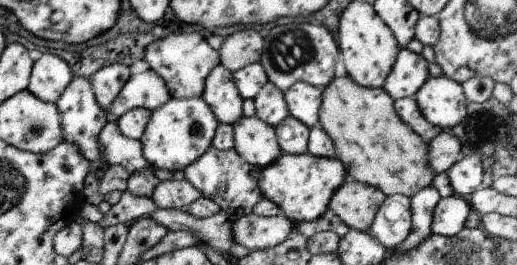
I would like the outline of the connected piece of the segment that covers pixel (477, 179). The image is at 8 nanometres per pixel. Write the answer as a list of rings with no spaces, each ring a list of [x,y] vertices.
[[[478,154],[462,155],[446,170],[453,194],[467,198],[475,189],[479,189],[483,180],[483,171]]]

